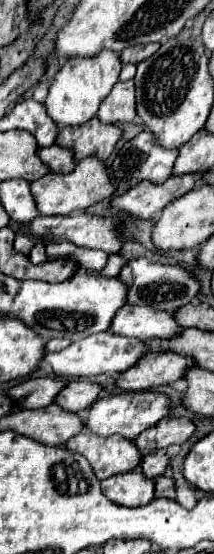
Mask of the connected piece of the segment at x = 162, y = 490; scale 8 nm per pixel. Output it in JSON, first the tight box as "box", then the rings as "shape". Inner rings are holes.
{"box":[154,476,176,498],"shape":[[[160,476],[154,480],[156,482],[156,496],[164,496],[164,498],[176,498],[176,488],[174,488],[174,480],[170,476]]]}

